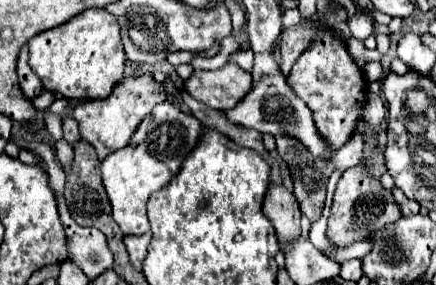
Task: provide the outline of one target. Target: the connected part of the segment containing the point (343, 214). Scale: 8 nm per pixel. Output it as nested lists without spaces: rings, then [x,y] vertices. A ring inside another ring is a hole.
[[[364,122],[362,124],[362,136],[364,136],[364,150],[362,150],[362,160],[358,166],[354,168],[348,168],[344,170],[338,186],[336,186],[336,192],[334,192],[334,204],[332,204],[332,214],[328,218],[330,222],[330,228],[328,228],[328,238],[338,244],[338,246],[346,246],[350,242],[358,242],[358,240],[366,240],[370,236],[372,230],[376,228],[382,228],[384,224],[388,222],[396,222],[402,218],[402,212],[400,212],[400,206],[398,202],[394,200],[392,192],[388,192],[380,180],[376,180],[366,164],[370,162],[372,158],[372,152],[378,144],[376,140],[376,130],[372,128],[370,122]],[[342,222],[348,222],[346,226],[342,226]]]

